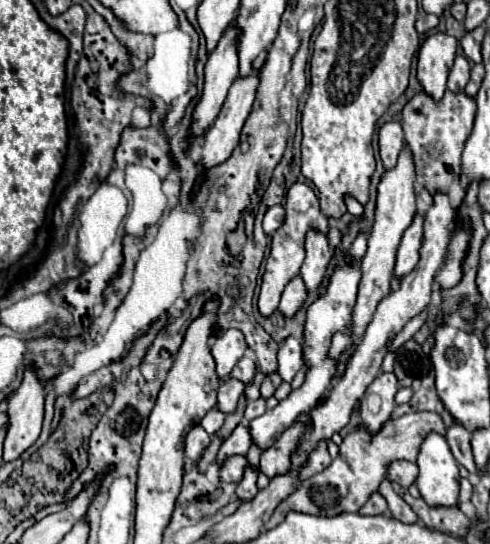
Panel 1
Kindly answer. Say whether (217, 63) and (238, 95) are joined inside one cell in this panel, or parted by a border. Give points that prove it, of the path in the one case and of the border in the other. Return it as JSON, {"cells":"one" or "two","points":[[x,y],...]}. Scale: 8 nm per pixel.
{"cells":"two","points":[[203,138],[204,133],[212,126],[216,117],[220,114],[222,105],[228,96],[228,91],[232,83],[239,76]]}

